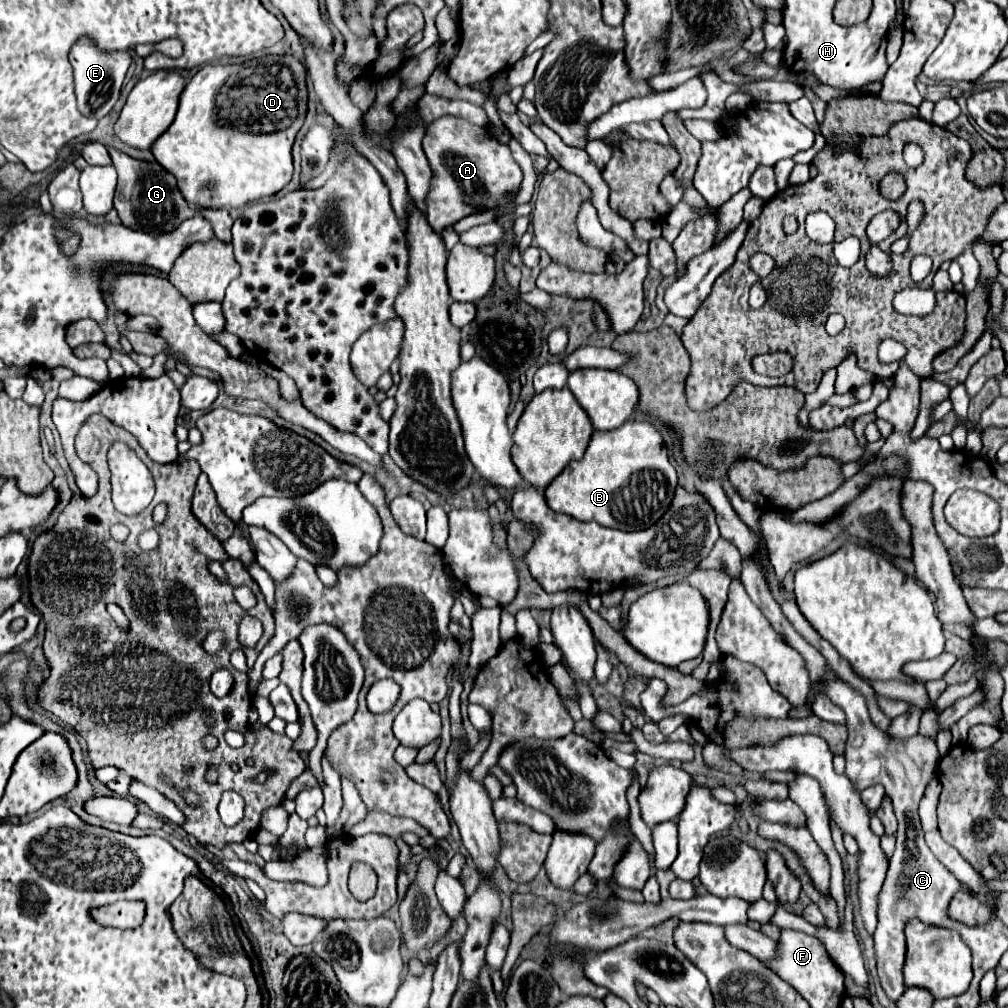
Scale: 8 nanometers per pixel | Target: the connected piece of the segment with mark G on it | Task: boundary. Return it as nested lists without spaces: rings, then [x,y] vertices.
[[[108,148],[110,158],[114,160],[114,168],[118,170],[118,188],[114,196],[114,208],[124,226],[132,230],[142,230],[148,234],[162,234],[172,232],[184,220],[192,218],[196,210],[186,204],[182,192],[178,192],[178,182],[170,172],[166,172],[156,160],[144,162],[136,160],[116,148]]]

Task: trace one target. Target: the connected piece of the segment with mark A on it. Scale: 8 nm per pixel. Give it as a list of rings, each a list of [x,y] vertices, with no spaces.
[[[442,116],[428,126],[422,148],[434,172],[432,188],[426,200],[426,218],[434,232],[442,232],[444,228],[454,226],[458,220],[476,212],[498,208],[496,218],[500,218],[514,210],[514,196],[508,198],[504,206],[500,206],[500,200],[520,188],[522,170],[512,158],[508,144],[498,142],[486,126],[470,124],[458,116]]]

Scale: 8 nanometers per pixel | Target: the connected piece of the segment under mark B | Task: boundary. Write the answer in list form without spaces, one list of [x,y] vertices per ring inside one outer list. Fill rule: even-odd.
[[[626,422],[618,430],[600,432],[596,430],[590,438],[590,444],[586,448],[586,454],[582,460],[576,460],[564,468],[560,476],[552,480],[552,484],[546,488],[546,502],[554,512],[568,514],[580,522],[598,522],[600,526],[618,528],[626,532],[636,532],[650,528],[656,524],[664,512],[668,510],[674,490],[676,490],[678,478],[676,468],[670,464],[666,444],[662,440],[662,434],[652,422]]]

